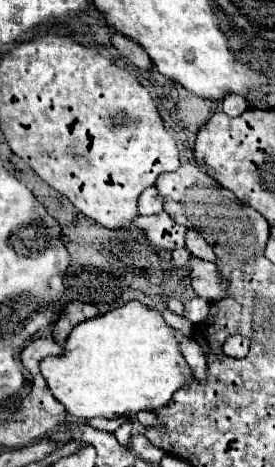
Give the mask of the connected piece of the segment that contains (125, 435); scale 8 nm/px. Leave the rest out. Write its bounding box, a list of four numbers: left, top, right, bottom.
[114,420,133,448]

